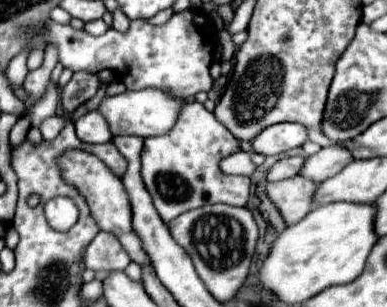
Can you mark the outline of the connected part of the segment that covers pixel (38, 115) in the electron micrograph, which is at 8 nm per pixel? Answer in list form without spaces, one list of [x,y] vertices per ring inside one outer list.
[[[50,81],[48,87],[46,87],[46,91],[44,91],[44,95],[42,95],[42,99],[38,103],[34,103],[32,109],[30,109],[30,113],[28,113],[30,121],[32,121],[32,127],[38,127],[44,119],[56,115],[58,97],[60,97],[58,95],[58,85],[54,81]]]

